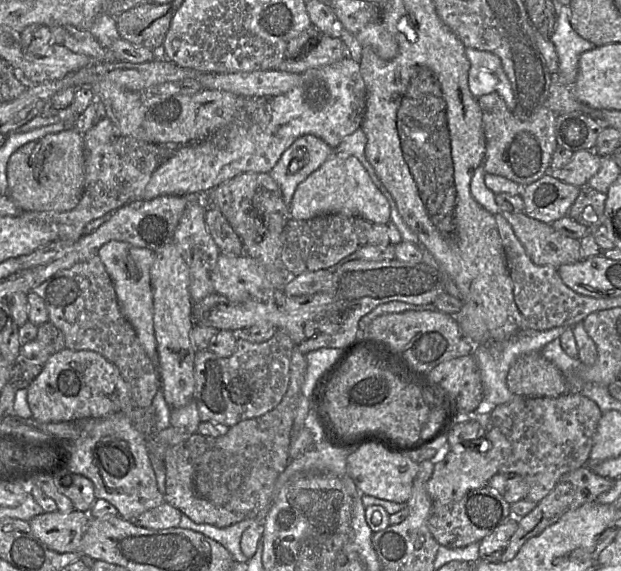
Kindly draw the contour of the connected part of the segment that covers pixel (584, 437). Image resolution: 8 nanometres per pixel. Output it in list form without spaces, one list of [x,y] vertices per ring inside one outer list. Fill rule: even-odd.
[[[579,392],[558,397],[515,397],[494,407],[490,426],[498,428],[512,445],[511,456],[498,474],[522,477],[529,485],[524,500],[538,503],[565,474],[588,463],[601,416],[597,404]]]

